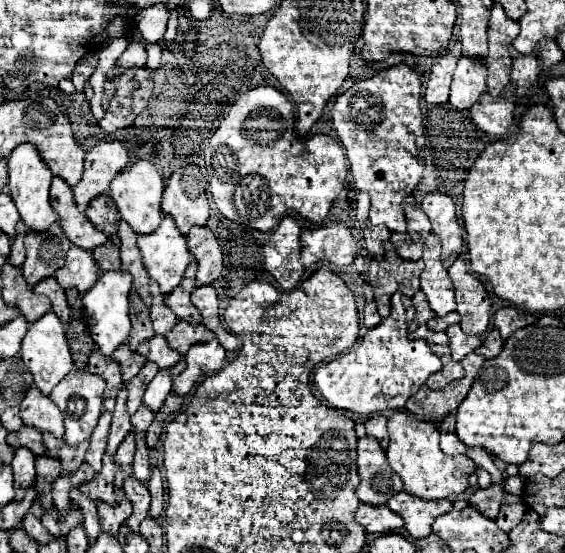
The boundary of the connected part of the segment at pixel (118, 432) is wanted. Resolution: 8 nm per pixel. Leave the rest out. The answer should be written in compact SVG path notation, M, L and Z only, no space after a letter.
M123 387L117 395L117 403L115 403L115 411L113 411L113 421L111 421L111 431L109 431L109 445L107 451L111 451L111 455L115 455L119 443L125 439L125 435L133 429L129 415L127 415L127 387Z

